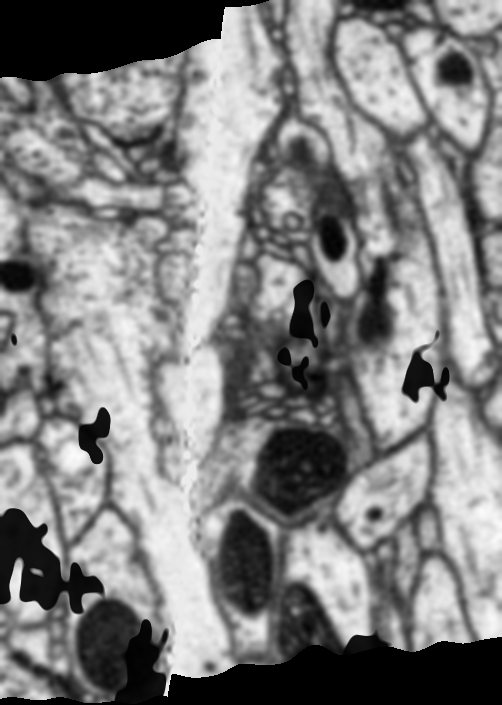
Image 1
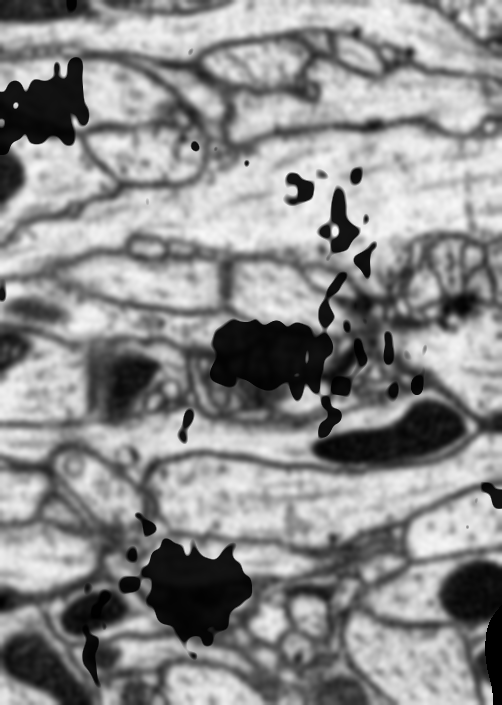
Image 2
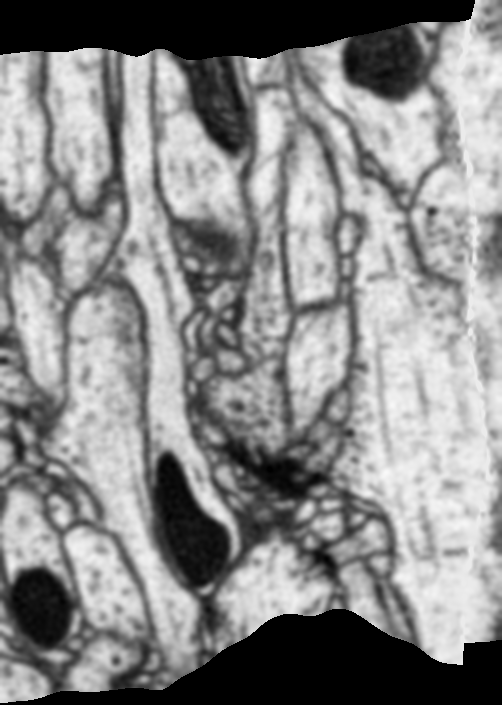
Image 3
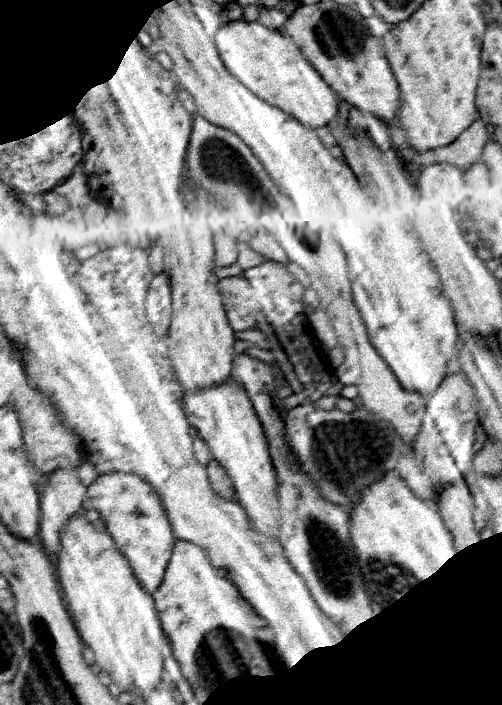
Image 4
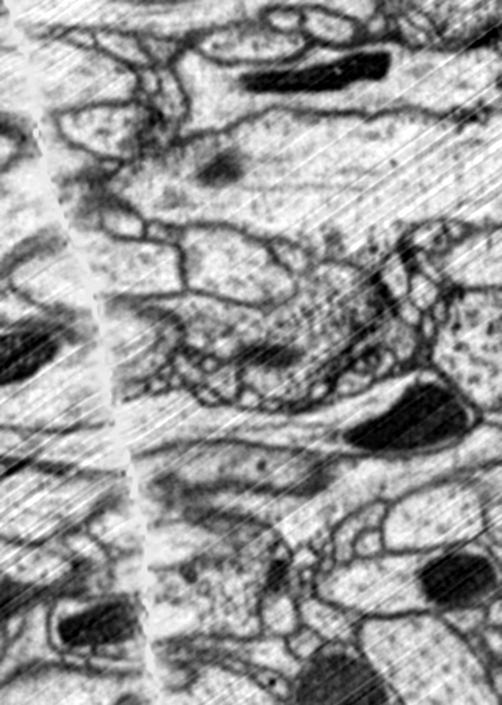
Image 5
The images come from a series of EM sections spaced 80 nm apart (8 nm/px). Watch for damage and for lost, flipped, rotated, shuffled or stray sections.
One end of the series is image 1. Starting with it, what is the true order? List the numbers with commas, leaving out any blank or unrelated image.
1, 4, 2, 3, 5

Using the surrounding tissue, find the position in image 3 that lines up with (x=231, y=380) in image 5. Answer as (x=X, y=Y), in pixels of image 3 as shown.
(x=211, y=349)

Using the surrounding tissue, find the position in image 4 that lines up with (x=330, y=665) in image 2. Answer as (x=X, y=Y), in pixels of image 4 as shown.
(x=477, y=136)

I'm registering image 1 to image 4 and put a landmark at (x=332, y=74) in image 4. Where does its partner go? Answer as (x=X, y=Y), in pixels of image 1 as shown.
(x=434, y=109)

